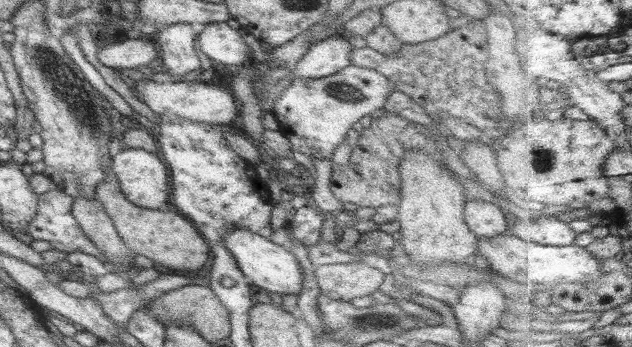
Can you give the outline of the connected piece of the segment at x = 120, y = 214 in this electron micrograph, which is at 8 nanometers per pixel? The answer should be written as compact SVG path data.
M105 165L105 178L95 187L95 200L111 219L117 236L135 255L171 270L193 272L200 270L208 257L209 244L196 231L192 222L175 212L144 209L132 205L119 190L115 175Z

